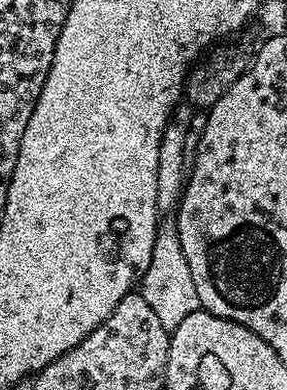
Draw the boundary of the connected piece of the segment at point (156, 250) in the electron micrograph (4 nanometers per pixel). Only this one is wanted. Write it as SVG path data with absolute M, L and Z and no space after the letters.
M163 219L158 226L158 233L152 246L152 262L148 270L140 276L140 294L148 306L160 318L166 332L172 333L188 314L199 311L200 305L196 294L196 282L192 282L192 269L188 267L188 258L180 246L180 234L173 219Z

